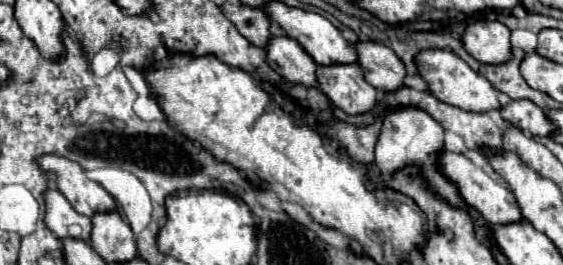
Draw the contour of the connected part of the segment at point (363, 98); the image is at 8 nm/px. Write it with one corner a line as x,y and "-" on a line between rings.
355,63
355,65
329,65
329,67
319,67
317,71
319,77
319,89
333,101
333,105
349,115
361,115
367,113
375,107
377,103
377,89
371,87
365,77
363,77
363,69

